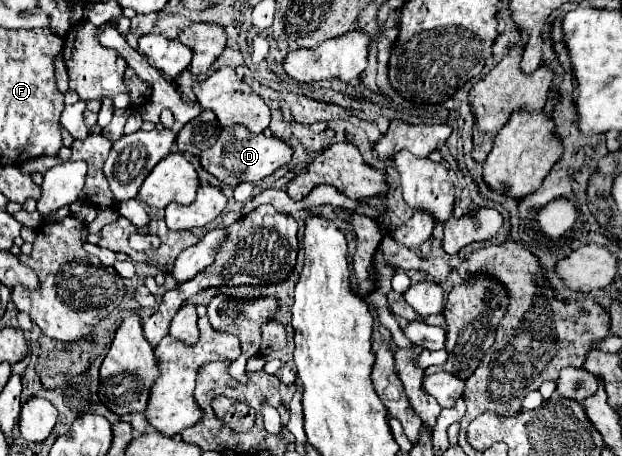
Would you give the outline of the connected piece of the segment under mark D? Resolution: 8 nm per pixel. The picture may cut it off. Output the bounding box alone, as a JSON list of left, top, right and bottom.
[200,127,292,187]

